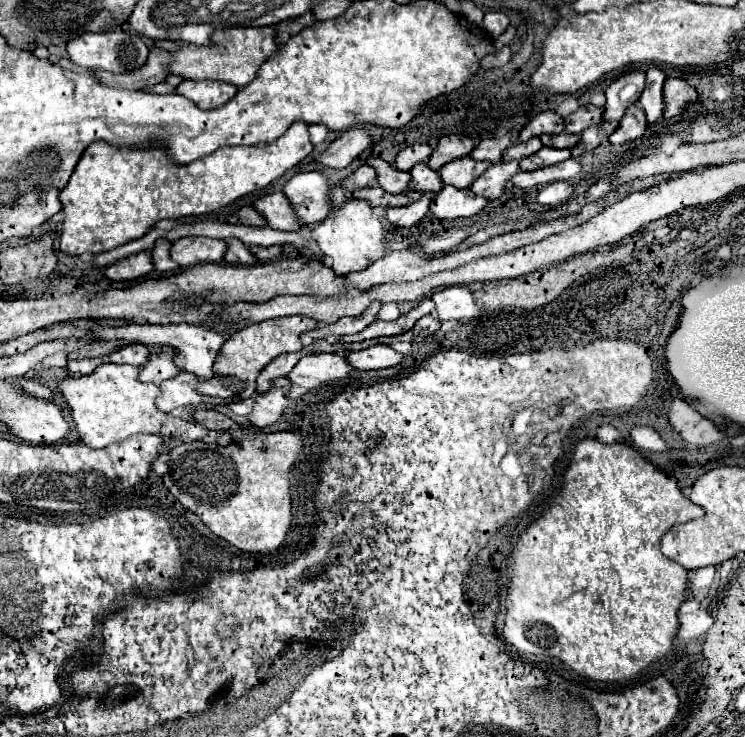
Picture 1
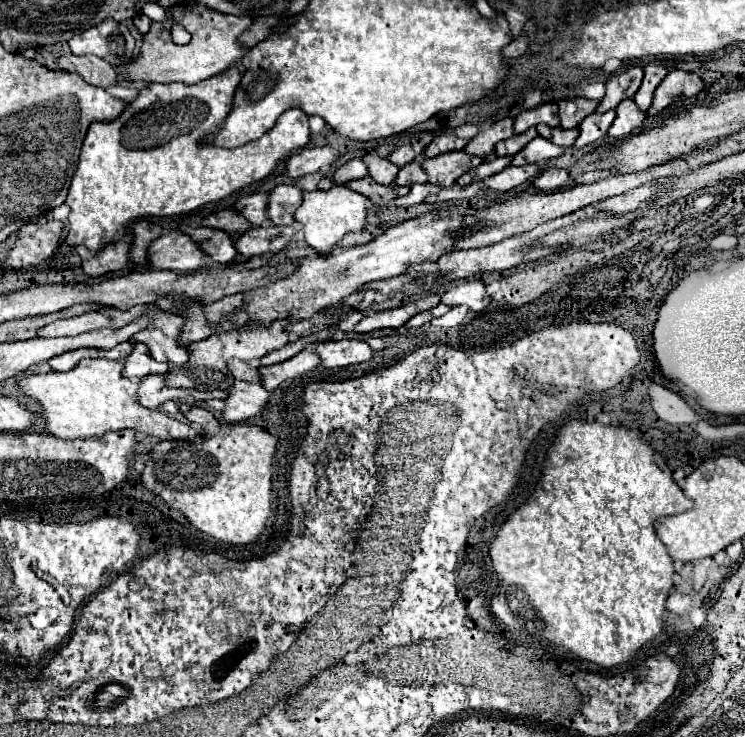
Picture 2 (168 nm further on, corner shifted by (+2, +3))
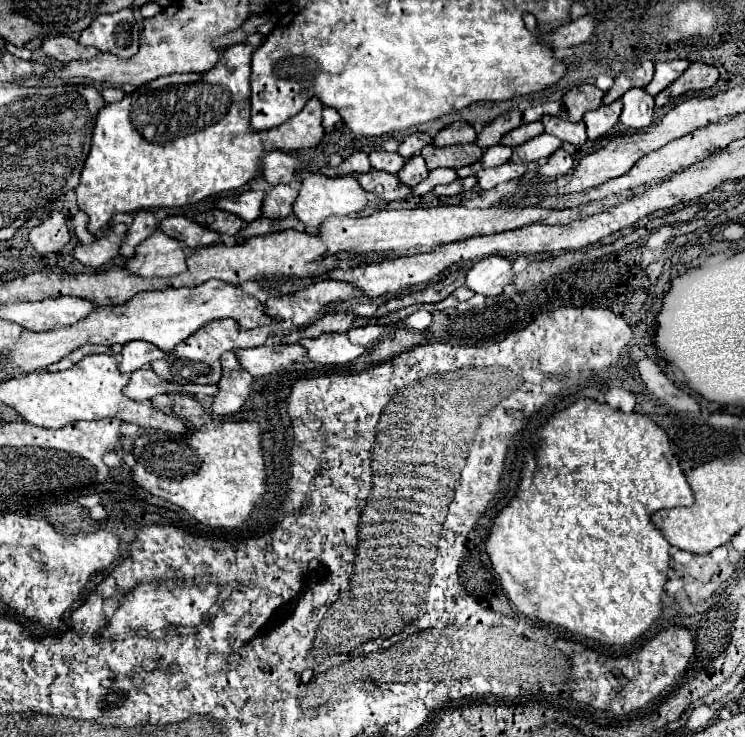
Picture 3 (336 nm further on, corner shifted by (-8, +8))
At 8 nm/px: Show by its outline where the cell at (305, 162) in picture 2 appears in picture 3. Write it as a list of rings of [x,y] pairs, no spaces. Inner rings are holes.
[[[272,151],[268,155],[264,155],[262,159],[262,173],[264,179],[270,185],[280,185],[280,183],[294,183],[296,181],[296,171],[304,169],[304,165],[300,163],[300,159],[290,157],[282,151]]]

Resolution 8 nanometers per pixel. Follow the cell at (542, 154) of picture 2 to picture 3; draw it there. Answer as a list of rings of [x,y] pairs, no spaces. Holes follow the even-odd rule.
[[[542,133],[530,141],[526,141],[524,145],[514,147],[514,153],[510,157],[512,163],[530,163],[530,161],[544,161],[546,157],[550,157],[558,147],[562,145],[560,139]]]

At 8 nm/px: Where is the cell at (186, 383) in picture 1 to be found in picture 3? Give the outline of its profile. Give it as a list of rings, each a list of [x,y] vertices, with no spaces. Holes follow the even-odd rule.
[[[138,369],[130,375],[130,383],[124,387],[124,395],[136,401],[148,401],[158,393],[178,393],[180,385],[160,379],[152,369]]]

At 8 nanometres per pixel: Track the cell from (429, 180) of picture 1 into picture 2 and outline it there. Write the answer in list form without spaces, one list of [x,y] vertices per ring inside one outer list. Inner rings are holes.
[[[410,162],[410,164],[402,166],[400,172],[398,172],[398,176],[396,176],[396,184],[398,186],[412,186],[416,182],[420,182],[420,184],[426,184],[428,182],[428,176],[422,170],[420,162]]]

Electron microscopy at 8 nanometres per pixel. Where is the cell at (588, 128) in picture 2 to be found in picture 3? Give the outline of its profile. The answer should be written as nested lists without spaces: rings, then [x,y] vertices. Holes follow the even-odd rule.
[[[614,101],[612,105],[600,105],[596,111],[588,111],[588,115],[584,115],[584,123],[586,123],[586,131],[588,131],[588,139],[598,139],[602,133],[606,133],[608,129],[612,129],[622,113],[622,101]]]

